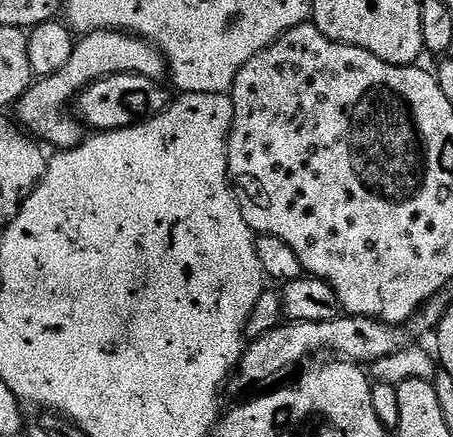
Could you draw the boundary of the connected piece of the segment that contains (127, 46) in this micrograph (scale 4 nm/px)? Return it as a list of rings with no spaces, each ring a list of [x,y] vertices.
[[[104,31],[80,36],[75,42],[70,63],[59,73],[36,80],[20,97],[17,106],[18,124],[32,138],[56,145],[54,147],[56,150],[77,148],[85,140],[85,126],[82,120],[74,116],[71,118],[67,114],[67,100],[71,96],[72,100],[92,81],[98,81],[100,77],[109,77],[113,73],[139,73],[143,77],[162,78],[162,73],[165,73],[163,54],[150,41],[145,41],[141,37],[132,37],[129,33]]]

